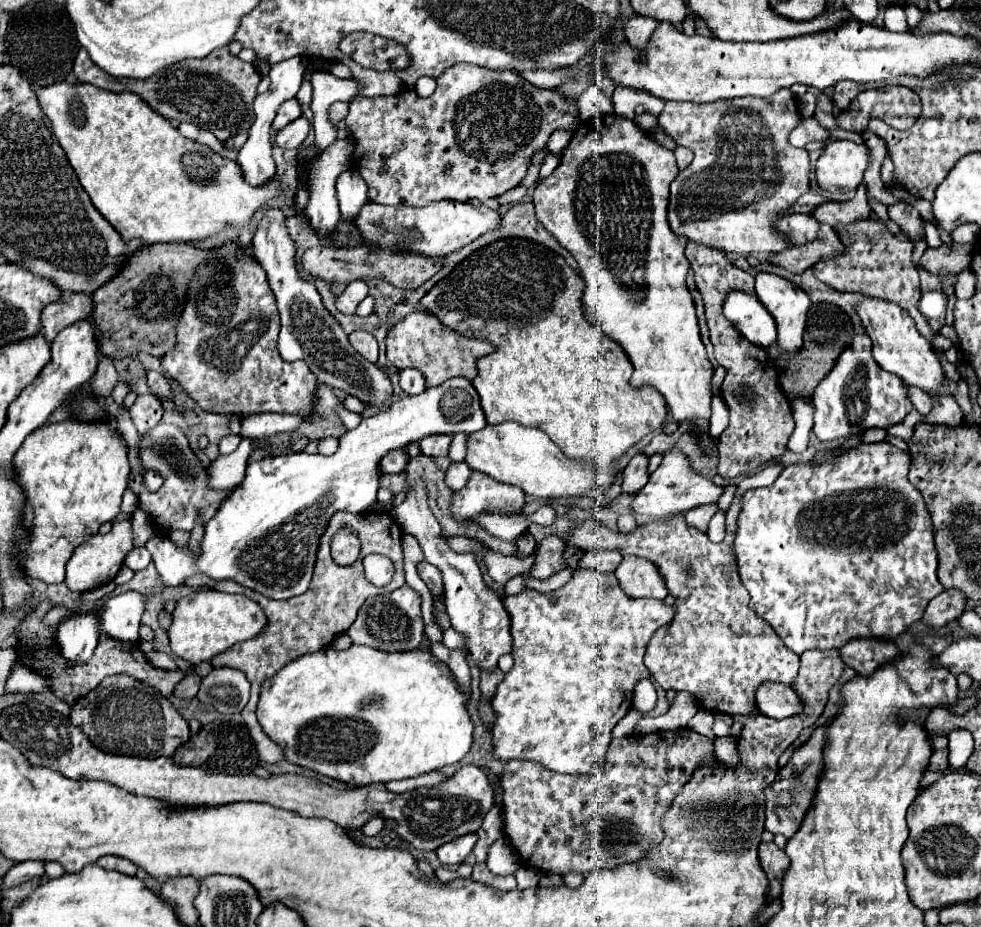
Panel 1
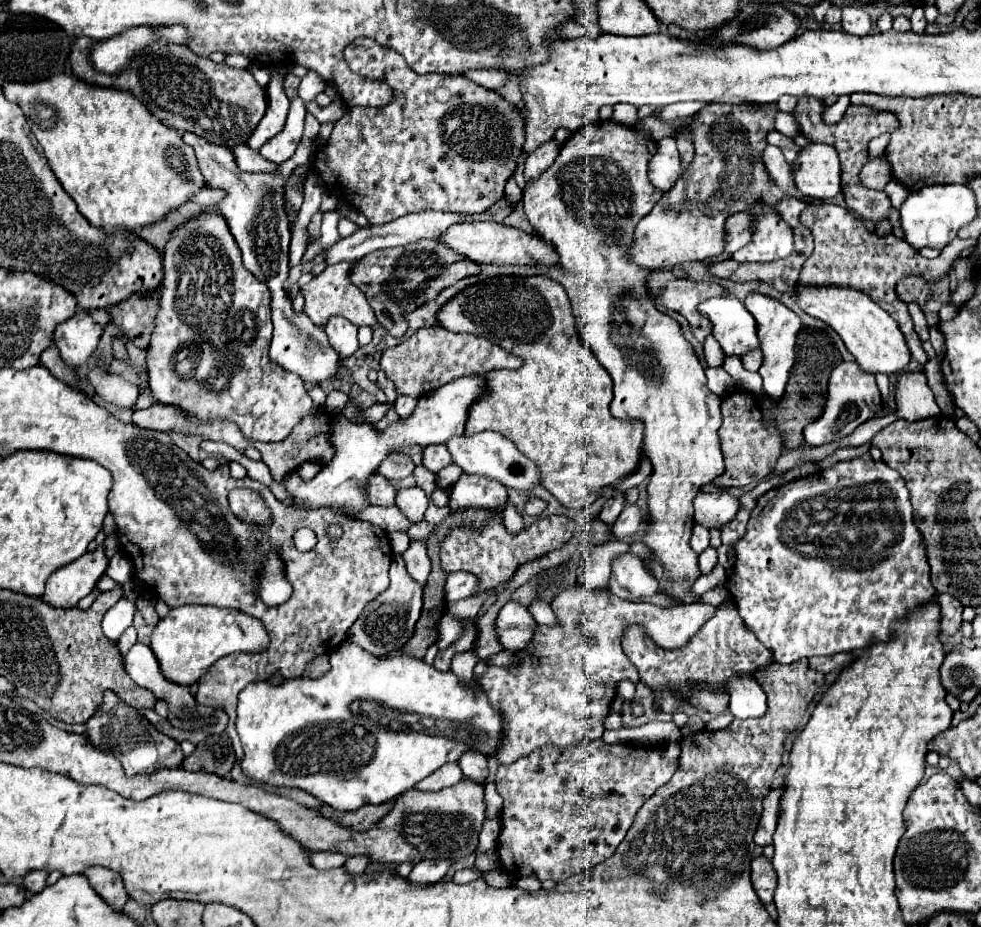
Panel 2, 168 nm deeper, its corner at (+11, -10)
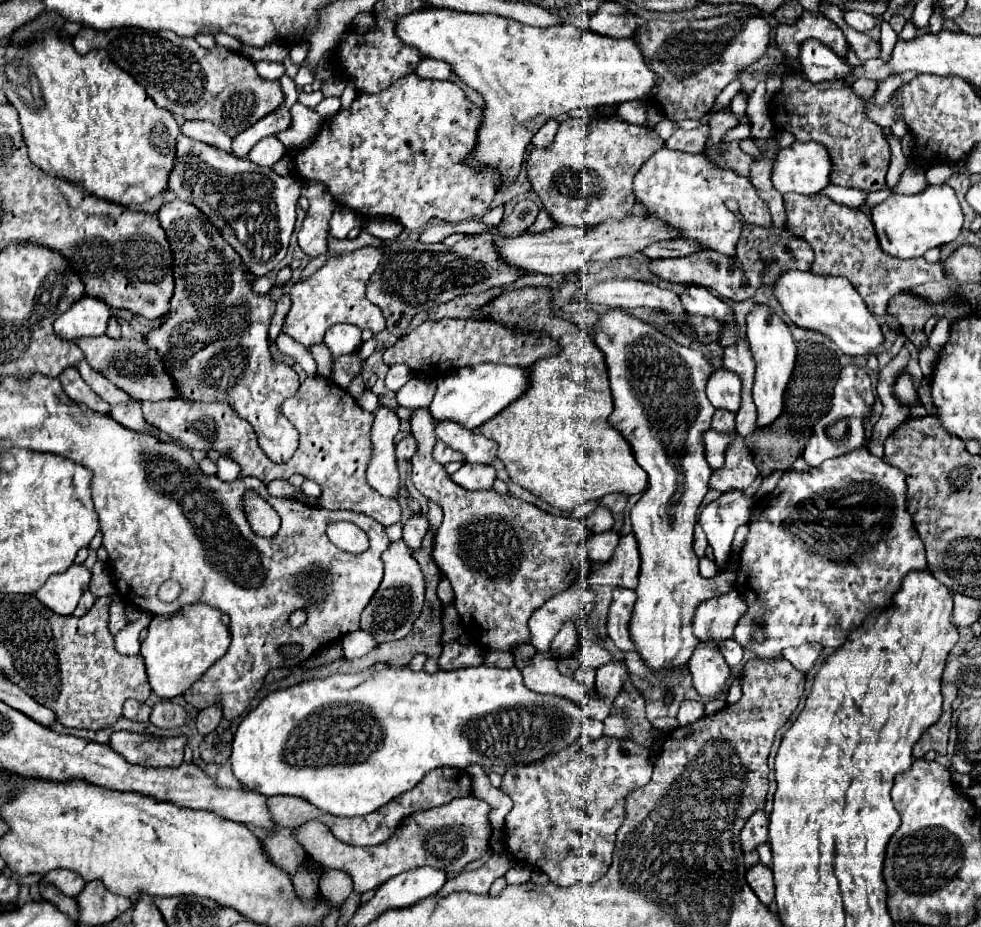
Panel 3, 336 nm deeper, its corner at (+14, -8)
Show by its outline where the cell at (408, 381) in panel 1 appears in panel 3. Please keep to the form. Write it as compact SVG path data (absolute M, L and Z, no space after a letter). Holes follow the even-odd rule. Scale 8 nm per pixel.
M416 409L410 425L418 441L418 451L412 457L412 483L444 511L432 557L452 583L454 607L466 623L464 631L490 651L514 651L530 643L528 617L548 597L572 585L576 579L572 559L590 531L578 519L548 515L512 495L500 495L494 489L468 491L456 485L446 469L432 459L436 435L428 409Z

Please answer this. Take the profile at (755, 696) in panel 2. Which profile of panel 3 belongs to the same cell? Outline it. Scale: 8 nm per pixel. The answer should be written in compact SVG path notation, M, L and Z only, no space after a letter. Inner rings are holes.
M700 643L688 663L692 675L692 687L702 695L716 699L730 677L730 667L726 665L716 643Z

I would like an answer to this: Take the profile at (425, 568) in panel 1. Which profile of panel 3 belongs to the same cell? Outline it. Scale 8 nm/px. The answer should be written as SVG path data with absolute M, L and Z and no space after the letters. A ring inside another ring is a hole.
M416 513L404 523L402 539L410 545L412 551L416 551L416 549L420 549L420 543L424 539L426 531L428 531L428 517L424 513Z

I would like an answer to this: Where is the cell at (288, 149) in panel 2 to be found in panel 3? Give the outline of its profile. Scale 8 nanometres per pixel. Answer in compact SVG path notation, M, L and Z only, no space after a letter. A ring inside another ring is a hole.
M264 137L264 141L258 141L248 153L248 159L260 167L272 167L276 161L282 159L284 153L286 149L276 137Z

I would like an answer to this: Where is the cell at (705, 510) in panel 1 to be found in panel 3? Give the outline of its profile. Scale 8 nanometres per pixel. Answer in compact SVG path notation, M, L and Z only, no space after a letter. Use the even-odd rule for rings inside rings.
M696 525L696 529L694 529L694 553L696 553L696 557L704 557L704 551L706 551L706 547L708 547L708 541L706 541L706 533L700 529L700 525Z

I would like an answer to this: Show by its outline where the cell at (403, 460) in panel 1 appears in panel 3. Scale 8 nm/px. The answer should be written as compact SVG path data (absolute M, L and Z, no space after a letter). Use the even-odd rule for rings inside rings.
M408 435L396 445L396 459L406 459L408 461L416 453L416 449L418 449L418 445L416 445L414 435Z

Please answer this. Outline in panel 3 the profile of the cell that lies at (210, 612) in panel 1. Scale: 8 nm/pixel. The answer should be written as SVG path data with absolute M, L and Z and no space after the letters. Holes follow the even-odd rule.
M204 603L184 605L170 615L154 615L140 655L146 661L148 683L160 699L174 699L188 691L230 647L230 617Z

